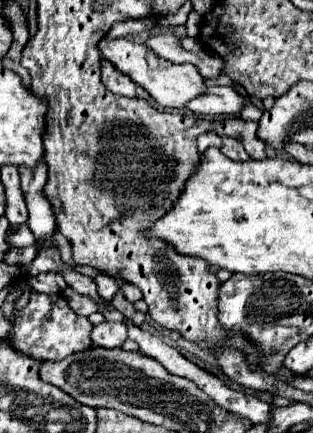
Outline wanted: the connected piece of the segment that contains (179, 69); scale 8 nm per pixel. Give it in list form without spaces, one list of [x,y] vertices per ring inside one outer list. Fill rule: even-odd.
[[[103,38],[99,46],[103,50],[103,56],[107,60],[111,60],[117,70],[121,70],[133,82],[143,86],[159,106],[181,108],[191,98],[197,98],[197,96],[207,92],[205,78],[191,64],[173,64],[169,60],[163,60],[163,58],[155,56],[155,52],[151,48],[147,48],[143,44],[137,44],[137,42],[131,42],[131,40],[125,40],[125,38],[119,38],[119,40],[105,40]]]

